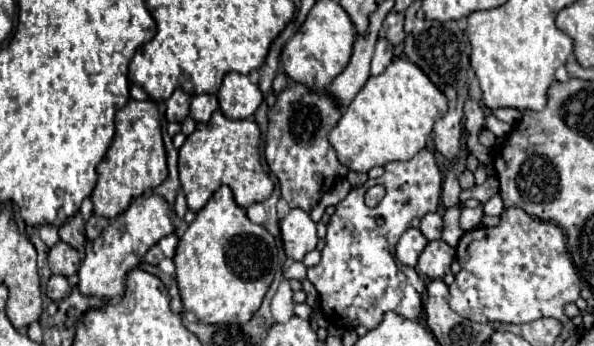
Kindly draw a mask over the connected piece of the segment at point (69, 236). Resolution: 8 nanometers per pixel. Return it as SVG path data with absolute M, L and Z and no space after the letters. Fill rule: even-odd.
M75 214L73 218L69 218L59 228L59 236L61 236L63 242L71 244L75 250L85 252L85 244L89 244L89 240L85 236L85 220L81 218L81 214Z

